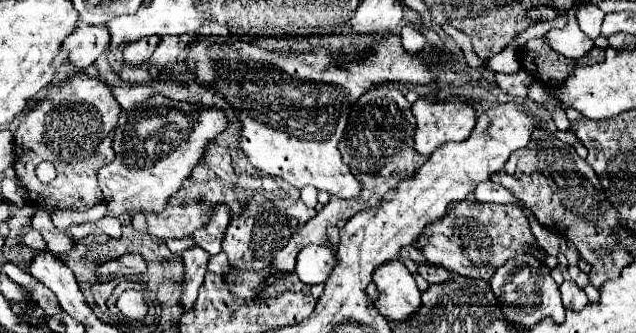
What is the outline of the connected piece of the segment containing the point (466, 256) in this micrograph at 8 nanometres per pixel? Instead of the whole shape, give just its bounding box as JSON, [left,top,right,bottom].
[414,199,534,281]

